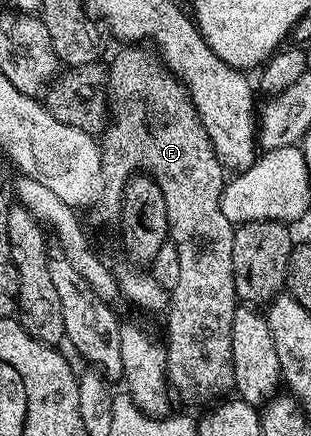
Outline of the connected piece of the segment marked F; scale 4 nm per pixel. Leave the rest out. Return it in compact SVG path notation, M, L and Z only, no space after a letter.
M127 45L124 51L119 51L115 55L115 60L112 61L111 67L108 66L106 68L107 72L107 102L109 104L109 122L106 127L103 128L101 132L101 150L103 152L103 178L105 180L105 191L107 191L111 195L118 196L120 192L122 192L124 183L127 182L128 179L131 178L132 175L142 172L142 174L150 175L153 181L157 181L157 185L161 185L161 193L165 193L165 209L167 210L167 230L169 232L170 242L174 243L175 248L177 249L177 257L181 260L181 277L179 278L179 286L177 288L177 296L179 295L179 311L184 315L187 319L203 319L203 335L175 335L171 339L171 351L169 347L169 383L172 388L175 387L180 391L179 399L183 403L203 403L206 401L210 395L219 395L215 397L223 397L228 394L235 386L235 378L233 377L233 361L231 360L231 354L233 353L233 313L235 312L235 308L237 306L237 300L235 298L235 278L233 277L233 237L235 236L235 227L230 221L225 217L225 213L221 213L221 205L219 204L219 192L223 189L223 184L225 182L225 168L222 163L220 163L219 159L215 156L215 150L213 149L213 145L209 141L209 137L205 133L205 129L201 125L201 121L199 120L199 114L195 111L195 106L193 105L193 101L191 100L191 93L187 90L186 87L183 86L182 83L179 82L178 75L167 70L166 67L163 66L158 54L146 51L146 46L143 45Z

